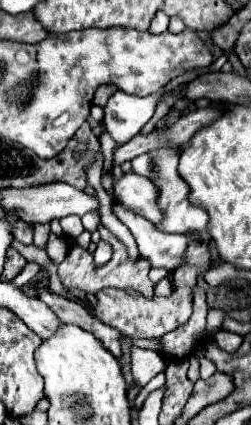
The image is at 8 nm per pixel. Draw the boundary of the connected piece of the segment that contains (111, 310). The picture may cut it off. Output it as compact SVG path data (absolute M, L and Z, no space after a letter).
M189 242L189 250L185 256L185 266L181 266L181 270L175 270L175 292L169 298L151 298L147 300L143 294L139 294L133 288L127 290L119 290L119 288L105 288L97 294L97 304L89 304L83 302L83 306L95 316L99 318L103 324L119 330L123 336L127 338L159 338L171 330L175 330L177 326L185 324L187 318L191 316L193 310L193 286L197 284L199 274L203 274L209 268L211 260L209 260L209 250L207 244L199 244L199 242Z

